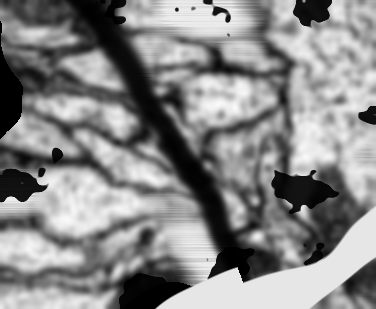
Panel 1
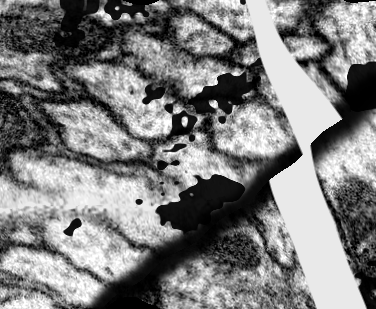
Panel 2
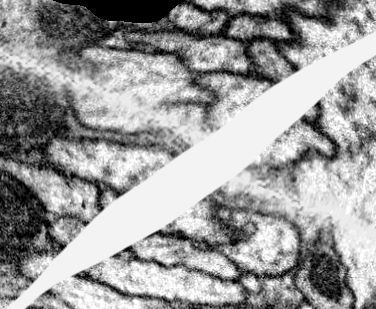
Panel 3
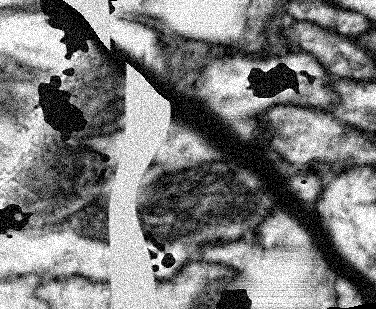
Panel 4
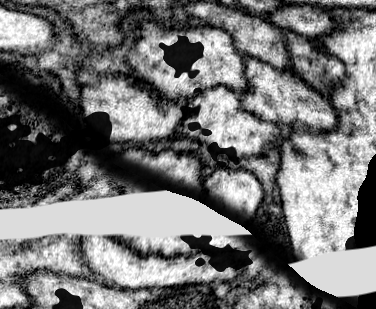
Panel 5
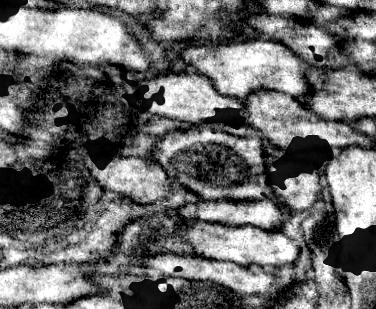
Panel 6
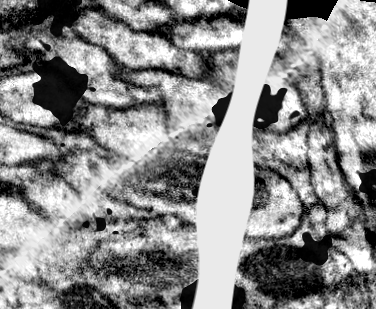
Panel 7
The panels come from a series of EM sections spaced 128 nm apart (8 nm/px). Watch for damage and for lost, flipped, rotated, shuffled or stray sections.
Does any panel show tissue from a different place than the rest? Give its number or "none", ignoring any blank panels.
none

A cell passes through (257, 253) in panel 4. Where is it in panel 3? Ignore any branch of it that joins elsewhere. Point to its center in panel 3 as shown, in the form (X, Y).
(94, 301)

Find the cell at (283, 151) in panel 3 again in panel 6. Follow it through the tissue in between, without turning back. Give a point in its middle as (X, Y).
(340, 95)

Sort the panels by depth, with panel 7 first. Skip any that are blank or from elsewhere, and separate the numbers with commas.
7, 1, 2, 3, 5, 6, 4

